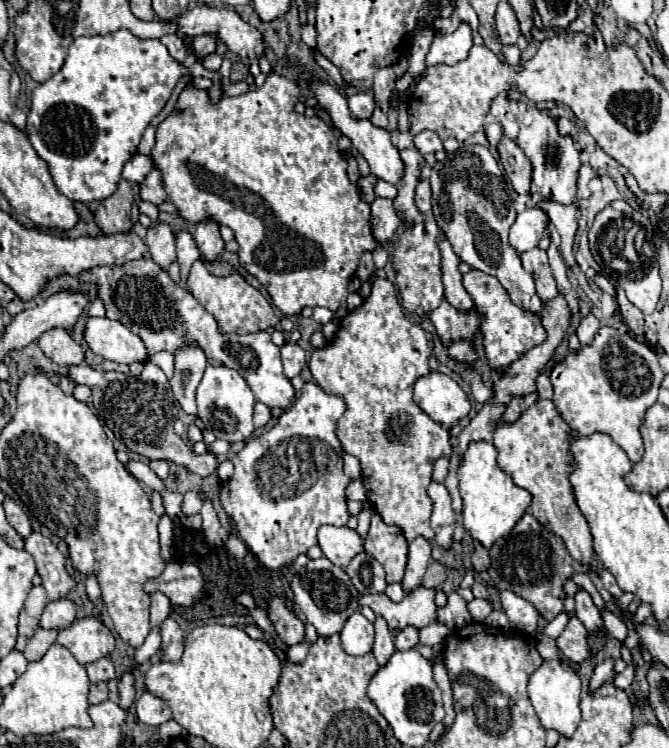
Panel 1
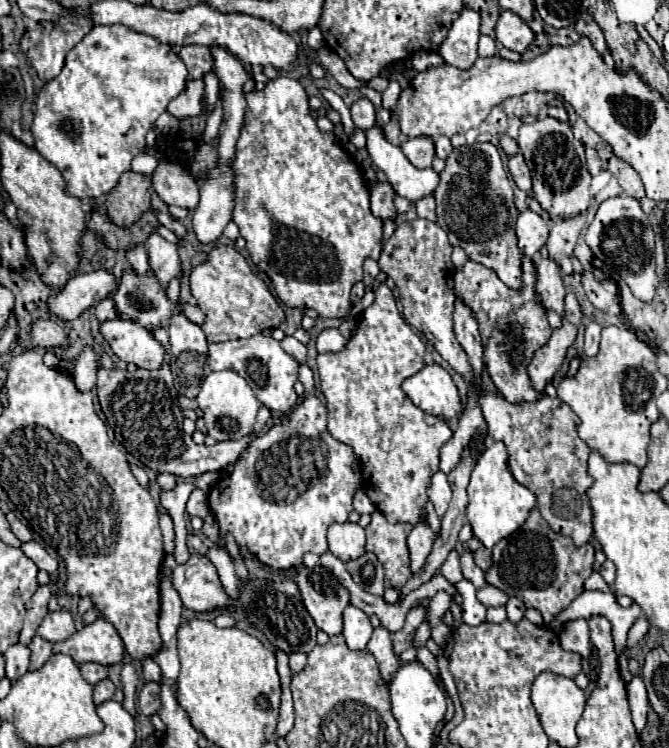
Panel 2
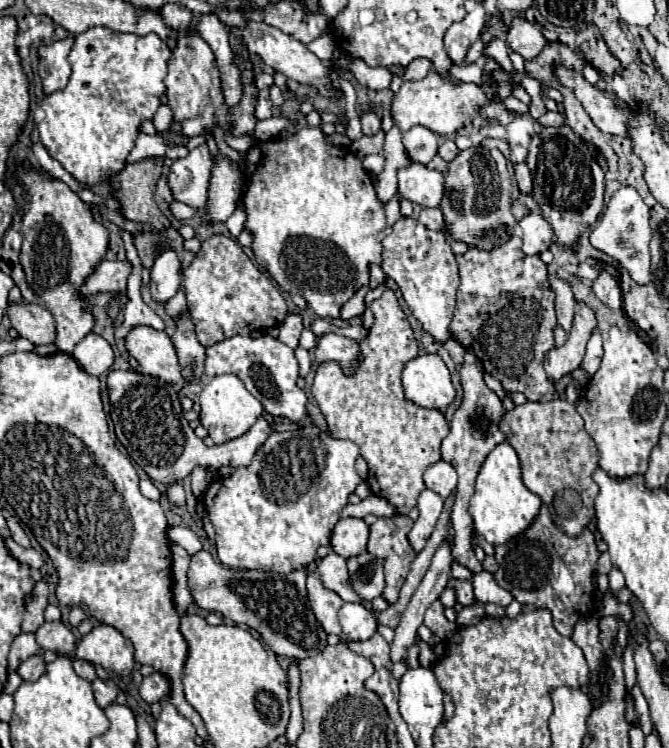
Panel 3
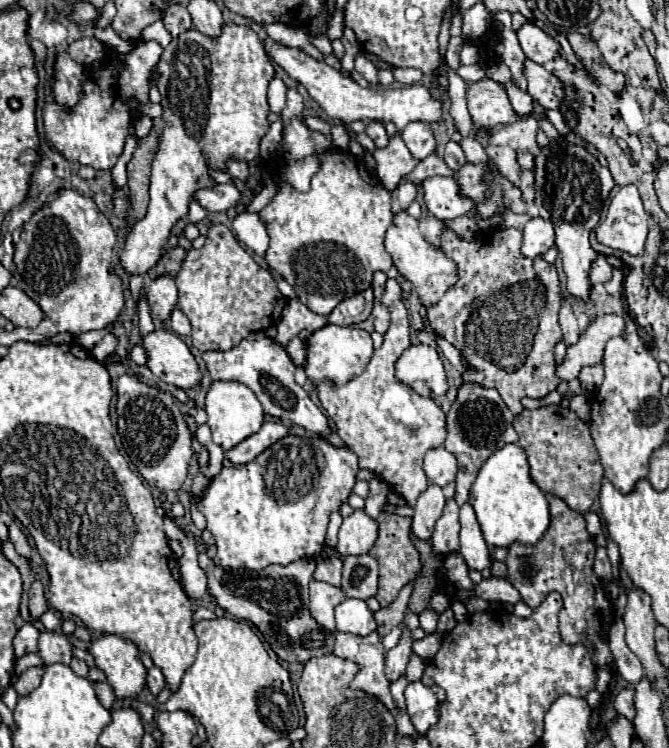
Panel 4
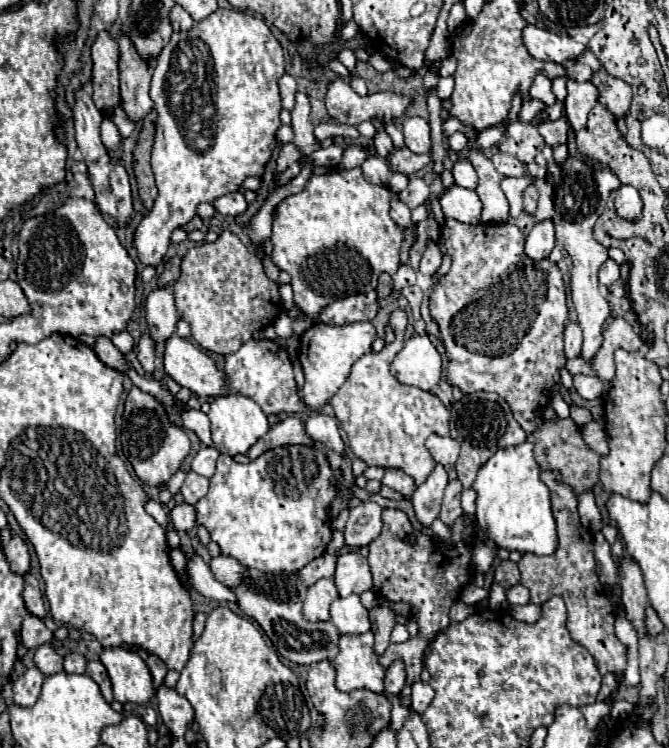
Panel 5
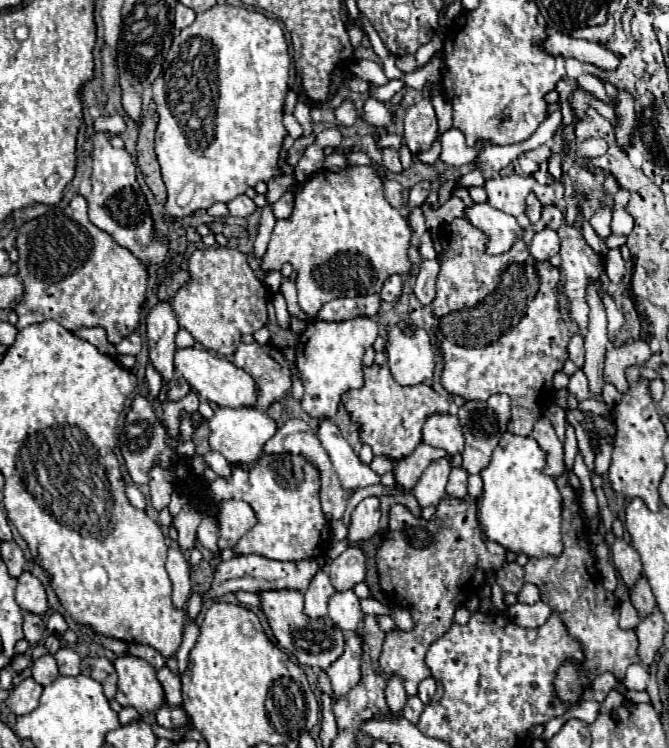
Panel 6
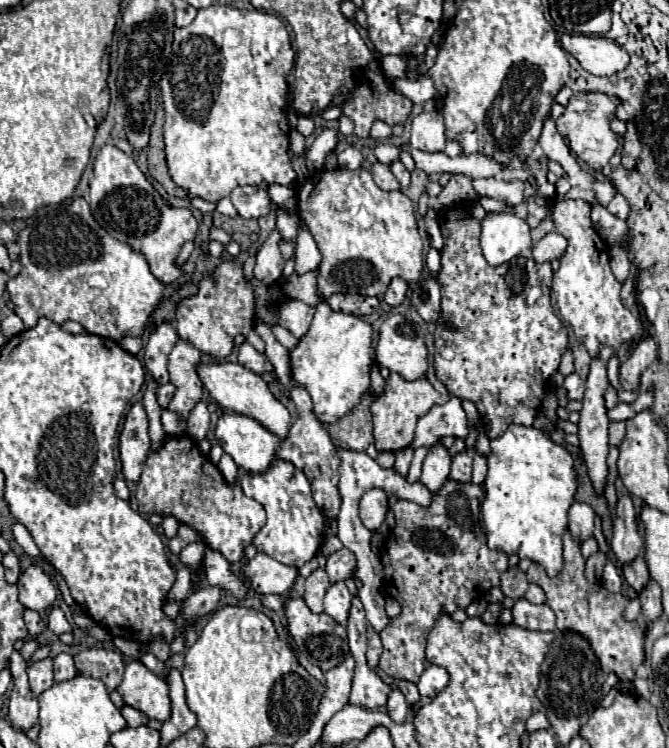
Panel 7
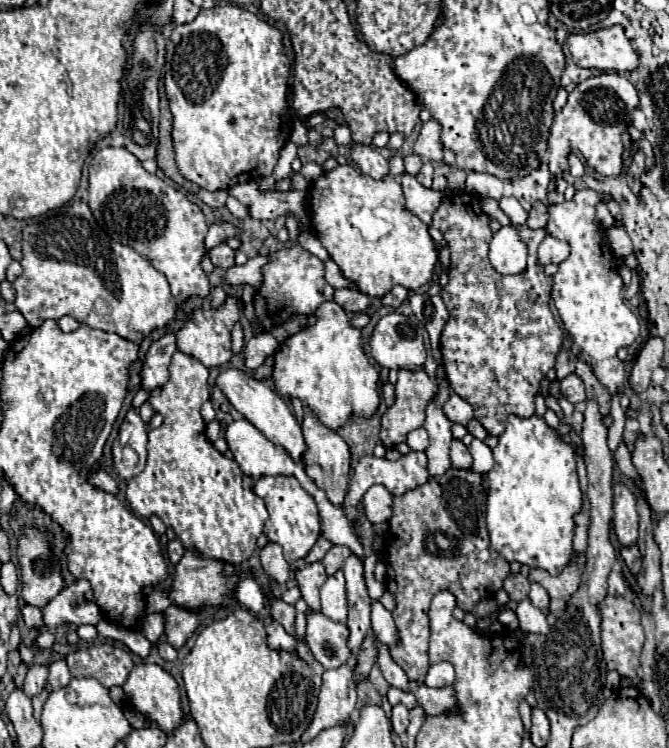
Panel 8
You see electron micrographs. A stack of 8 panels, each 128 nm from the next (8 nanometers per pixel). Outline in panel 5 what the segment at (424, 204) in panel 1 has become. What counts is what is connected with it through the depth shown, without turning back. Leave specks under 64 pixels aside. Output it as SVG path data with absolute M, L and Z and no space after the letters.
M428 244L426 246L426 252L420 260L420 272L426 274L426 276L434 276L436 270L440 268L442 264L442 254L440 254L440 248L436 244Z

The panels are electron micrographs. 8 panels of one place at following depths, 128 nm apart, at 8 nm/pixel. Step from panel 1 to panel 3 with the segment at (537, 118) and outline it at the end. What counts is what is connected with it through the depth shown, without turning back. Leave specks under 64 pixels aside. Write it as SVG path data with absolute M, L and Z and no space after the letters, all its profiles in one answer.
M568 126L544 128L542 134L532 136L526 164L534 178L532 196L540 206L542 216L552 224L556 244L574 250L580 236L598 220L604 208L604 168L600 166L598 170L592 156L586 156L584 152L578 154L576 134Z

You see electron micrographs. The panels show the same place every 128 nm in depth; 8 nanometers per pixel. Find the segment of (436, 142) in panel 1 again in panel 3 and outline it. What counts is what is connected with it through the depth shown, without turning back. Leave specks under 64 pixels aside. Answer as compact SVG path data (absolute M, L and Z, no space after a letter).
M446 140L446 142L442 142L440 144L440 148L438 148L438 156L442 156L446 162L452 162L454 158L456 158L456 154L458 154L460 150L456 148L456 144L452 142L452 140Z

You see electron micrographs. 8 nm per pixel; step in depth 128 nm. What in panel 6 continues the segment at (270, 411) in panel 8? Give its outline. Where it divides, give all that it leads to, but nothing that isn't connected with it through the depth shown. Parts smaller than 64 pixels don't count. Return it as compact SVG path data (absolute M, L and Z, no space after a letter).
M186 348L176 352L174 364L176 364L176 372L186 378L192 390L198 392L198 396L206 398L208 402L214 402L218 406L228 406L228 408L244 408L244 406L256 408L258 386L254 378L246 370L234 366L230 360L218 358L204 348Z

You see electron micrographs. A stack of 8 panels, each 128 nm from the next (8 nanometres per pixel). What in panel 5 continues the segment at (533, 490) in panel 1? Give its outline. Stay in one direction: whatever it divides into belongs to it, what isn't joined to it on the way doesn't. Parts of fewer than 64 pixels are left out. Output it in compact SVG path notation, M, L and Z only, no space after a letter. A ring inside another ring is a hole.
M390 192L390 194L392 194L392 198L390 198L390 206L392 206L390 216L392 216L392 220L398 222L402 228L410 228L410 224L412 224L412 220L410 220L410 208L398 198L396 192ZM554 420L554 422L538 422L538 428L534 432L534 452L538 458L540 468L550 468L562 472L562 482L570 484L576 494L592 490L592 486L598 484L598 472L600 472L600 456L594 454L588 444L582 440L580 428L574 424L574 420Z

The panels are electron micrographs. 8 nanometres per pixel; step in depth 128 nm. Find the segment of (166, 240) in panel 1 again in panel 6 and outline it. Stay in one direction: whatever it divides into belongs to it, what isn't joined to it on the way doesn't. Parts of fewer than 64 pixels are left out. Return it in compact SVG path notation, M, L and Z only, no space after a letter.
M158 302L148 318L148 346L150 346L150 364L162 374L164 382L174 376L174 338L178 332L178 320L174 318L174 310L168 302Z

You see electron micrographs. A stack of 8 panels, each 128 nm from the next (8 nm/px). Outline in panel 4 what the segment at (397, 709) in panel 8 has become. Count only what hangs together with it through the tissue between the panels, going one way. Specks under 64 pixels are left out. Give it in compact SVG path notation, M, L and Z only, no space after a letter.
M404 628L404 636L400 638L398 646L394 646L392 650L388 650L388 654L386 654L386 678L388 678L390 682L396 682L396 680L406 672L408 660L410 660L410 656L412 656L410 642L412 642L410 630Z

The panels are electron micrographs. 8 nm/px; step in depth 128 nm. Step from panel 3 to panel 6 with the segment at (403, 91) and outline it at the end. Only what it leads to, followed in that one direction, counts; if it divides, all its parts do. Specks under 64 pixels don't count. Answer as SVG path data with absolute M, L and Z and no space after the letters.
M346 100L346 102L344 102L340 108L336 108L334 112L336 112L338 124L342 124L342 126L352 126L352 124L356 122L356 116L358 116L358 112L356 112L356 108L354 108L354 104L352 104L350 100Z

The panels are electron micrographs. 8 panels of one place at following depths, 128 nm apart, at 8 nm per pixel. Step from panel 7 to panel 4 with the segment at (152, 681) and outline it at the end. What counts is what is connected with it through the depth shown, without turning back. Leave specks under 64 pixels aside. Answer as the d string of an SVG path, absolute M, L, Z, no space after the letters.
M98 636L92 640L90 654L96 666L108 676L118 700L140 694L146 686L146 668L140 660L140 650L120 636Z

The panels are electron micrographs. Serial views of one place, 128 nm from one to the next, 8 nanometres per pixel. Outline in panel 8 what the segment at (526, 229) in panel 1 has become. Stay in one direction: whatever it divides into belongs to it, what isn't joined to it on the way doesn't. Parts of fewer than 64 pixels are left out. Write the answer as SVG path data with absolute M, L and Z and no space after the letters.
M546 236L538 246L538 262L540 264L560 264L570 254L570 246L562 240Z

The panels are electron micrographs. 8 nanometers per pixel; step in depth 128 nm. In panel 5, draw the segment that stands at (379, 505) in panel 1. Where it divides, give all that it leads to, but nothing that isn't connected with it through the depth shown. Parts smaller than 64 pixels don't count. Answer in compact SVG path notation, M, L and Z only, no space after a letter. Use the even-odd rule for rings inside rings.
M402 264L392 278L394 278L394 288L402 290L404 286L412 286L416 282L416 270L408 264ZM402 310L392 314L392 328L396 332L396 340L384 346L382 352L364 354L352 366L350 378L332 396L330 404L334 406L336 418L348 434L348 444L358 458L362 458L368 466L402 468L416 484L422 484L436 466L424 442L430 434L448 434L450 410L438 396L416 386L404 386L390 374L390 364L396 352L402 350L404 342L406 314Z

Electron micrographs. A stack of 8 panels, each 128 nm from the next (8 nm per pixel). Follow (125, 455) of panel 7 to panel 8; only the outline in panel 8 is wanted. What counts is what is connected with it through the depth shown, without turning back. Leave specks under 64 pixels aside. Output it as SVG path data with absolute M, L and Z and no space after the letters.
M134 408L126 412L118 430L118 440L112 444L112 462L120 478L138 476L146 466L146 434L148 428Z

